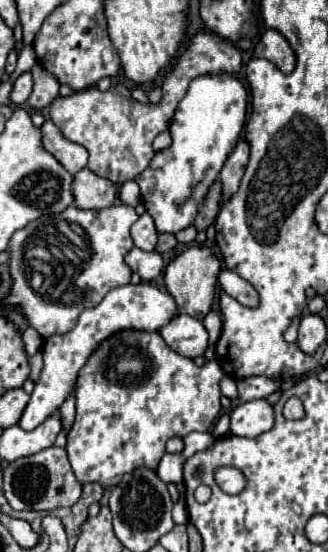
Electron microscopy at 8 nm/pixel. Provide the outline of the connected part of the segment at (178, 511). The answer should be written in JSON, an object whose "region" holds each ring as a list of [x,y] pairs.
{"region":[[[179,482],[177,490],[179,490],[179,500],[173,506],[173,522],[175,524],[187,524],[189,514],[187,514],[187,506],[185,506],[185,484]]]}

